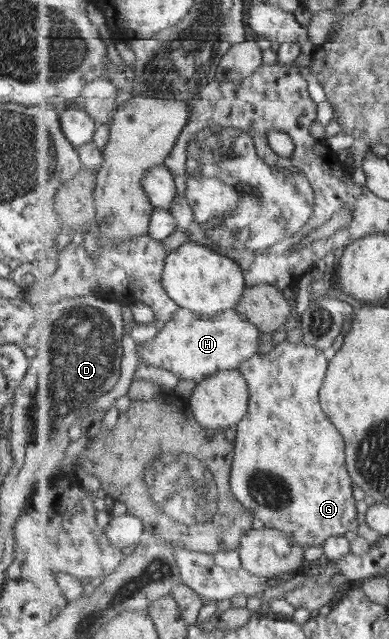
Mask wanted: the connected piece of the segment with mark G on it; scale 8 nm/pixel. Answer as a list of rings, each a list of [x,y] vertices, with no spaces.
[[[285,341],[270,352],[252,356],[239,367],[249,383],[250,403],[249,412],[236,426],[231,489],[265,527],[290,534],[303,548],[323,546],[330,537],[346,535],[358,527],[355,481],[347,465],[346,443],[321,406],[321,389],[329,371],[330,356],[318,347]]]

